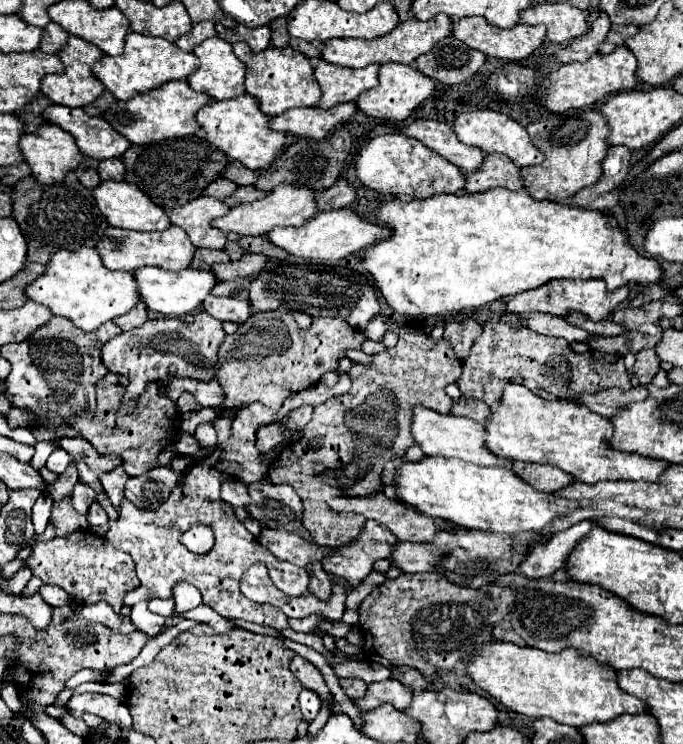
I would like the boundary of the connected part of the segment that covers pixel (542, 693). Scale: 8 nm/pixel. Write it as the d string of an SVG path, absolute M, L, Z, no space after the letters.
M491 642L469 656L465 670L477 688L487 692L505 708L531 718L551 718L559 724L579 728L595 720L613 720L623 712L643 712L643 700L619 692L613 668L603 668L603 664L583 660L577 652L571 652L571 648L559 654L547 654L527 646L521 648L507 642Z

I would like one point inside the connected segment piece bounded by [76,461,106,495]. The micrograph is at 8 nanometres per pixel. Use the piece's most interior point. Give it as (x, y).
(85, 475)

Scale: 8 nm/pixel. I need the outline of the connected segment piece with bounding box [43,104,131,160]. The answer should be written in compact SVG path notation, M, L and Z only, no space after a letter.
M47 106L43 118L49 124L59 126L75 138L79 152L93 160L121 158L123 152L131 146L125 136L119 136L101 116L87 116L83 108L67 106Z

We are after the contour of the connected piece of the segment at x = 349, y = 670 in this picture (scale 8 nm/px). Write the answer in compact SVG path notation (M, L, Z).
M361 660L361 662L345 662L345 664L337 664L333 666L337 678L361 678L367 684L377 682L377 680L387 680L391 676L391 670L381 668L377 664L371 664L368 660Z

